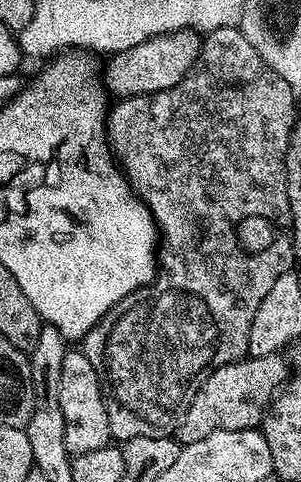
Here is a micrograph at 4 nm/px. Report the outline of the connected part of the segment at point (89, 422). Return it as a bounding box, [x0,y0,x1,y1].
[60,350,111,457]

